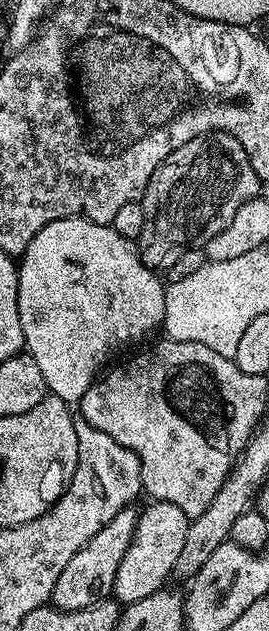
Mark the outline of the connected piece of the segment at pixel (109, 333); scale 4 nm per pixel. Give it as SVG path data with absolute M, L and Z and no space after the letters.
M67 216L61 220L50 222L34 234L28 249L18 260L18 318L22 322L22 334L24 335L24 348L27 355L38 362L38 370L42 370L42 378L46 378L46 386L49 393L58 398L62 398L69 406L79 405L80 400L86 394L86 390L101 375L104 363L116 352L119 344L128 344L131 340L140 340L147 332L152 332L161 327L164 322L164 289L165 285L160 284L160 280L153 269L147 268L142 262L137 245L133 241L122 238L106 224L99 224L93 220L86 220L82 216Z

